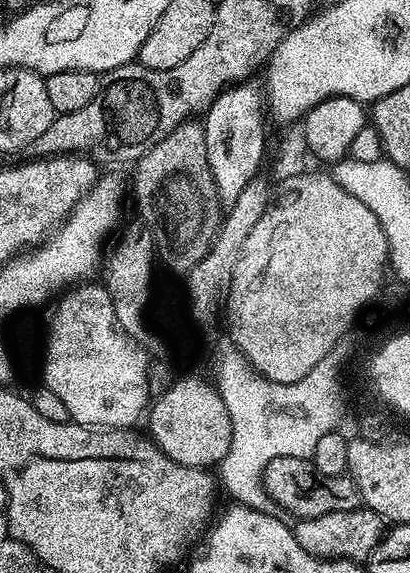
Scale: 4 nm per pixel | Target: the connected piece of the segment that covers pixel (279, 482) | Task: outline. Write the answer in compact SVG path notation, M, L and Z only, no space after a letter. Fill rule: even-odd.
M274 458L264 473L266 492L277 502L283 513L291 512L298 520L320 518L324 514L356 510L363 507L362 495L349 476L325 476L314 468L310 460Z

